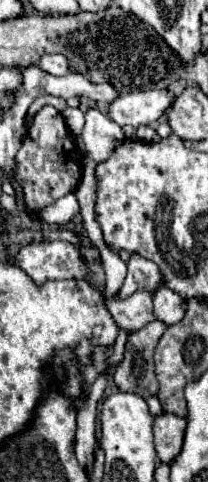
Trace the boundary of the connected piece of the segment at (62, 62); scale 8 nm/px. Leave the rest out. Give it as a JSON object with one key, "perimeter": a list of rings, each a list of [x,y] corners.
{"perimeter":[[[44,55],[38,63],[40,69],[52,75],[66,75],[68,73],[68,59],[64,55]]]}

